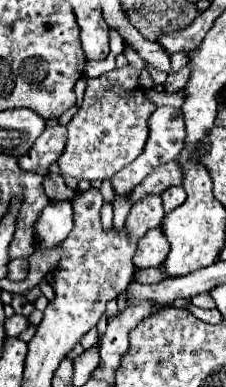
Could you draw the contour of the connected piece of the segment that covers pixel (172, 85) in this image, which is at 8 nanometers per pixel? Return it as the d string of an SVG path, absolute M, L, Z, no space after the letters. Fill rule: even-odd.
M185 65L179 73L167 75L167 81L165 81L165 85L163 85L165 93L177 93L177 91L181 91L181 87L185 85L185 79L187 79L187 77L189 77L189 65Z

